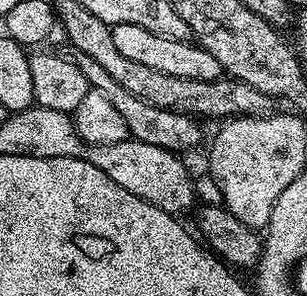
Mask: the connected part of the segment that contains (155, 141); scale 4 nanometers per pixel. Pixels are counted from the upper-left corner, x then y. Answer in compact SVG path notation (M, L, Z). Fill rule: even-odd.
M70 48L68 55L76 66L80 66L80 70L84 70L84 78L88 78L91 89L104 94L104 98L108 98L108 102L112 102L112 106L116 106L116 110L120 110L120 118L124 118L133 139L148 142L148 146L160 146L175 154L183 154L182 152L196 147L201 142L202 128L198 125L201 123L197 119L185 112L169 112L160 106L152 106L148 102L138 100L136 94L128 94L128 90L124 90L124 86L119 86L90 55L84 54L80 50Z

